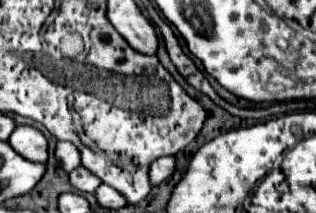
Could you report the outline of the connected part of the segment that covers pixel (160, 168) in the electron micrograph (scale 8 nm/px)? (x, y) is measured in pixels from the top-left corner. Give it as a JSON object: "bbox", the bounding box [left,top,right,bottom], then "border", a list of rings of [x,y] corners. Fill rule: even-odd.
{"bbox":[149,156,175,186],"border":[[[167,156],[167,158],[159,158],[159,160],[155,160],[153,166],[151,166],[151,172],[149,172],[153,186],[157,186],[157,184],[161,184],[163,180],[171,178],[173,172],[175,172],[175,158],[173,158],[173,156]]]}

